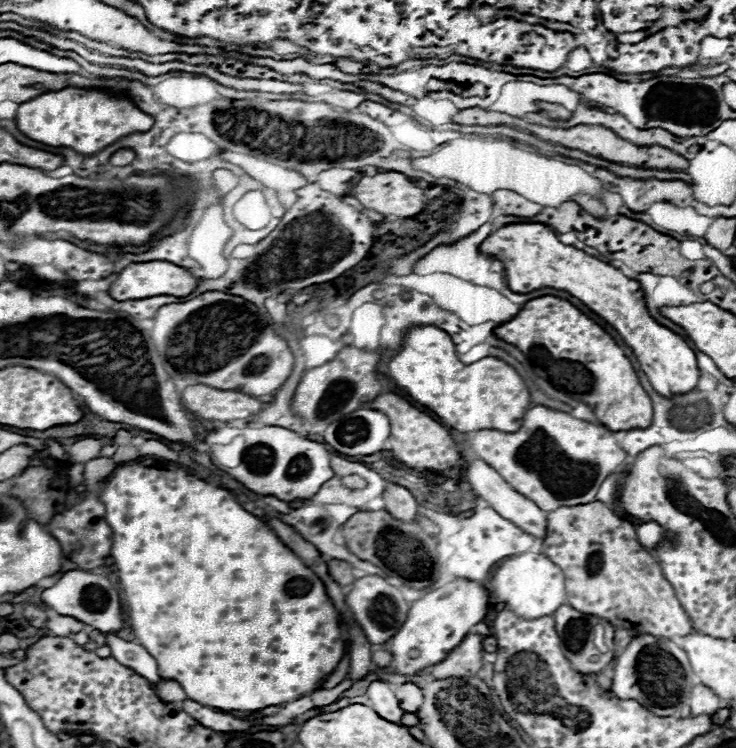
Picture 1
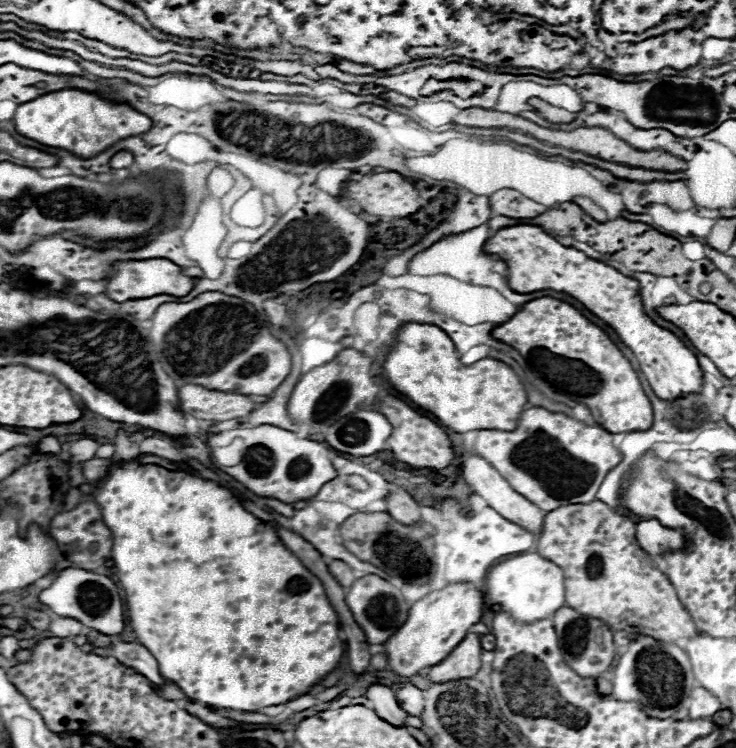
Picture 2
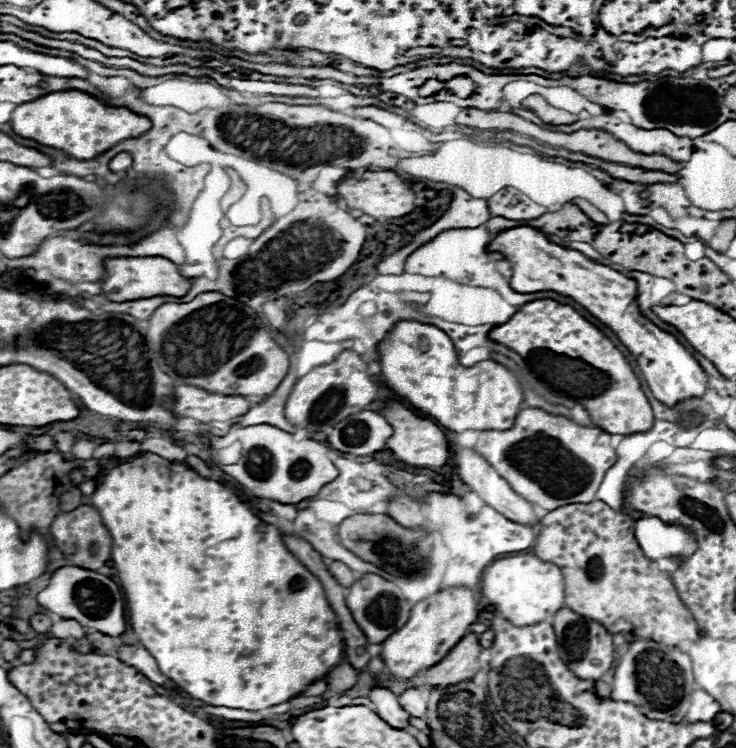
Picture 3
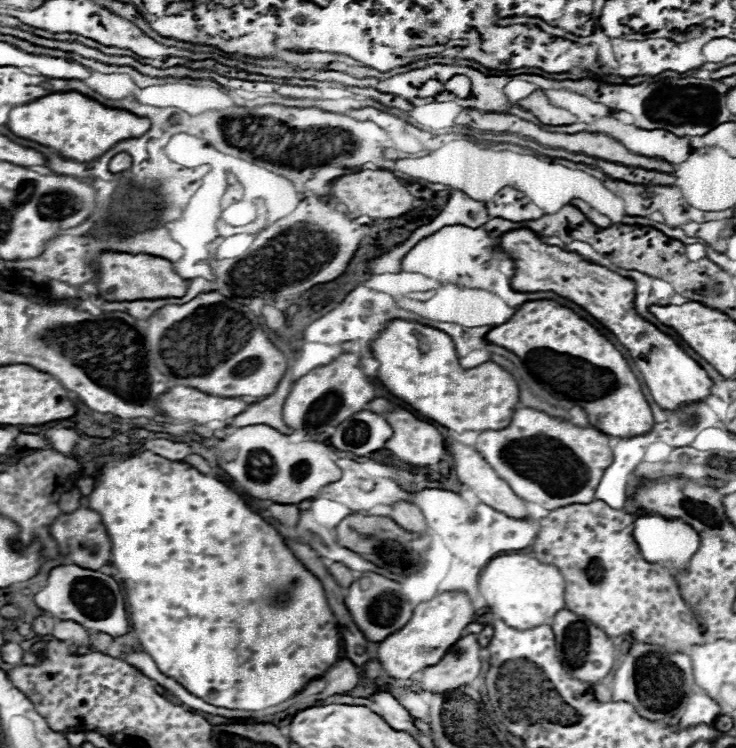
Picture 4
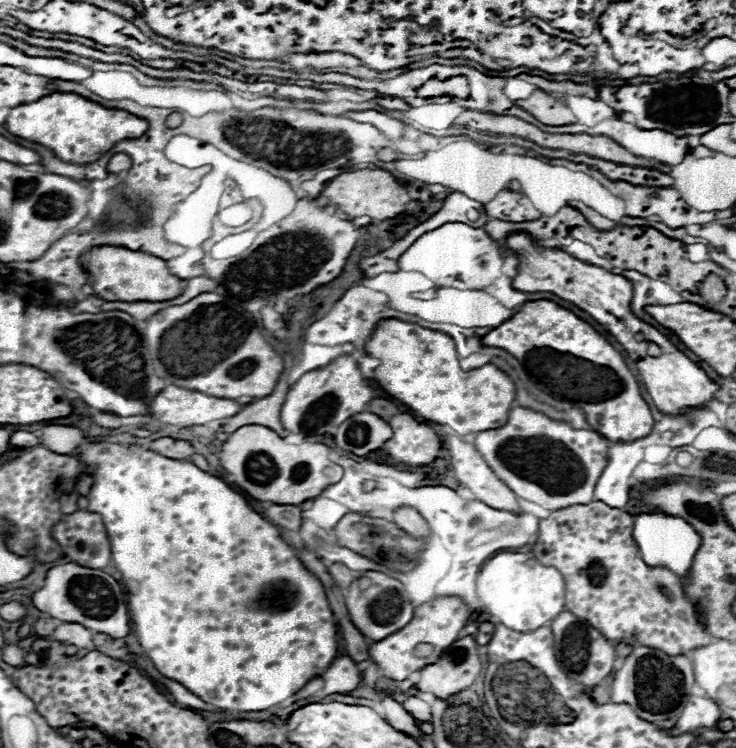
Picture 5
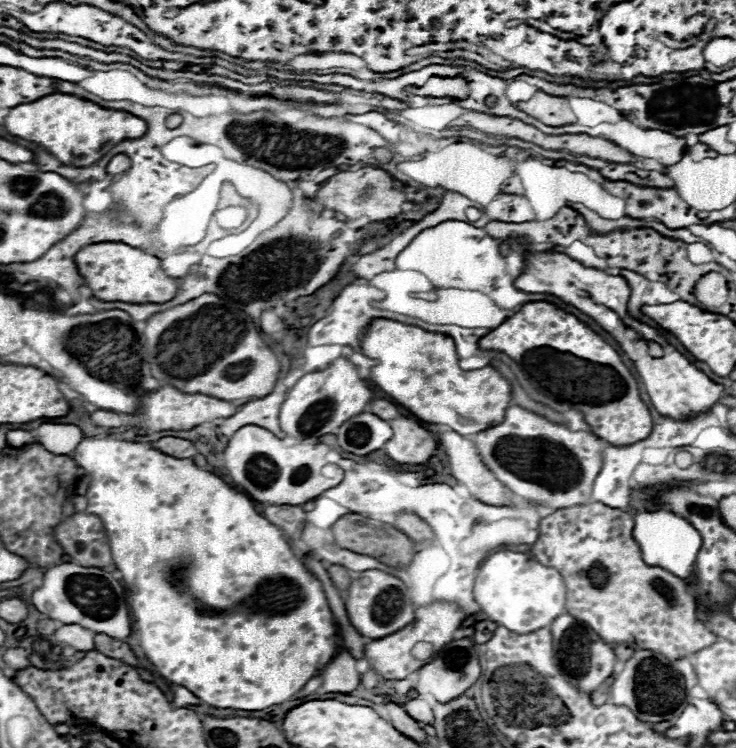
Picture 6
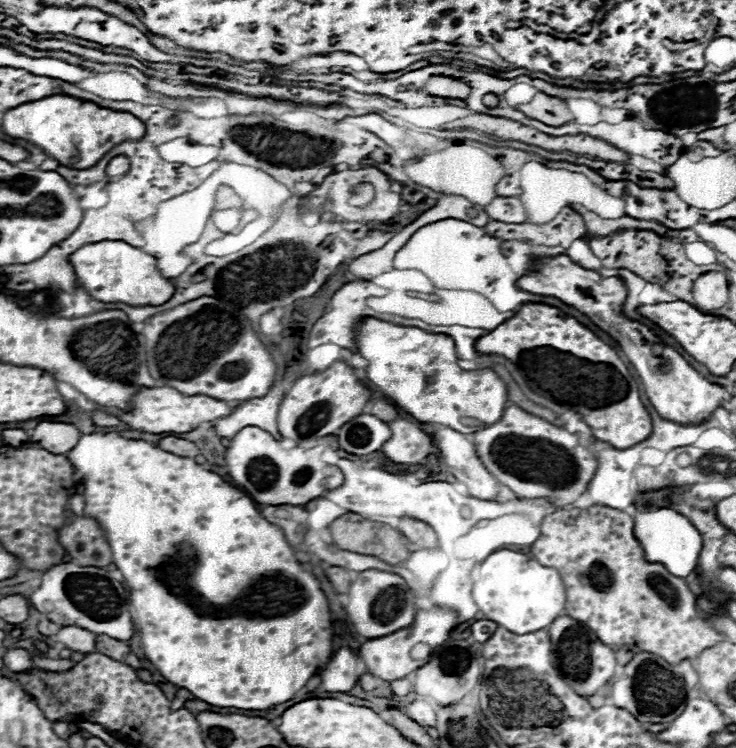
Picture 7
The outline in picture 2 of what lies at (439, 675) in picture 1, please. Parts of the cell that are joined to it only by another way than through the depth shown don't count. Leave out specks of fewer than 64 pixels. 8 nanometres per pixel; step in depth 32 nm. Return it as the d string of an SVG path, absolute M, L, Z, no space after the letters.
M468 634L440 664L428 668L426 678L436 684L472 678L480 670L480 654L482 654L480 636Z

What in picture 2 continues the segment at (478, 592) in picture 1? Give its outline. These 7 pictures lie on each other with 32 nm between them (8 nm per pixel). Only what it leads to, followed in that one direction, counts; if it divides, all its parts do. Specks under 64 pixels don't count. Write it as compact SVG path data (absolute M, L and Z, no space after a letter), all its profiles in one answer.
M452 584L418 600L404 622L400 632L392 634L384 642L384 654L388 656L388 670L400 678L416 676L422 668L430 668L444 660L454 646L468 634L468 628L480 622L482 616L482 592L472 584Z

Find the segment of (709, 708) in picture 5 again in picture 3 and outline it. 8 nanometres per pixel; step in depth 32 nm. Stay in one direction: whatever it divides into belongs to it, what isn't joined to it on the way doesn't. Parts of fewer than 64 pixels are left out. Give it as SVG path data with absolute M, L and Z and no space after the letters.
M696 690L692 696L690 696L690 708L688 708L688 714L686 714L686 720L684 724L692 724L692 722L712 722L714 716L720 712L720 704L710 696L706 694L704 690Z

